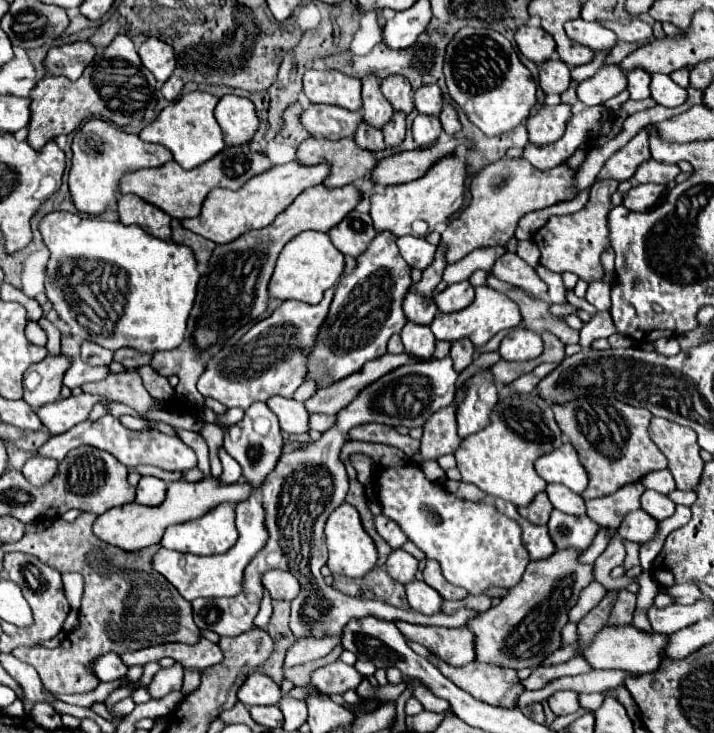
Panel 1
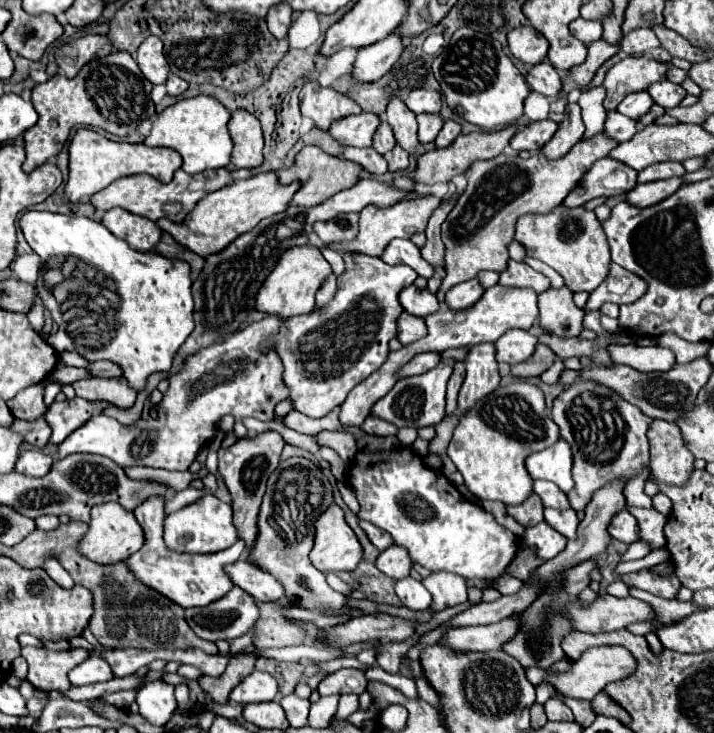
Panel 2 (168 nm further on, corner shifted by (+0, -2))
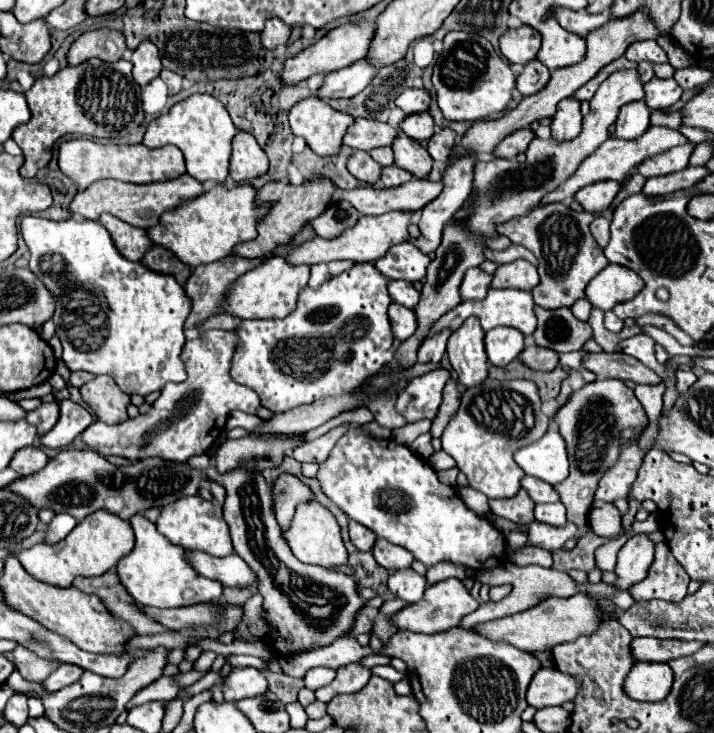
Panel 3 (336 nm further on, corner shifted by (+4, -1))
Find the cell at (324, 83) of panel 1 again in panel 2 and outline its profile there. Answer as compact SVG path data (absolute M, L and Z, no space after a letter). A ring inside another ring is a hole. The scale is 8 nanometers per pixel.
M308 81L300 91L302 115L314 119L320 129L328 129L332 121L362 113L348 95L340 95L332 87L322 87L318 81Z

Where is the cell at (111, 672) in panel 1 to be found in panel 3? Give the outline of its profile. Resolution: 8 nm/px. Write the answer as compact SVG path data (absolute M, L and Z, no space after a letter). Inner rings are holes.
M60 664L54 674L50 674L44 682L42 682L42 688L46 692L58 692L60 688L68 686L68 684L74 684L78 678L82 676L82 668L78 666L72 666L72 664Z

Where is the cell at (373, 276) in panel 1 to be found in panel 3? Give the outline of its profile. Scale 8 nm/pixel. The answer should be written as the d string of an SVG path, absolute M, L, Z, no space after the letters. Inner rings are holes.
M356 264L320 288L300 290L298 306L282 320L244 320L236 326L238 344L232 356L232 380L256 390L260 406L270 412L286 412L302 404L312 404L318 398L340 396L354 390L368 376L376 374L394 358L394 336L388 320L390 294L386 290L388 278L372 264Z

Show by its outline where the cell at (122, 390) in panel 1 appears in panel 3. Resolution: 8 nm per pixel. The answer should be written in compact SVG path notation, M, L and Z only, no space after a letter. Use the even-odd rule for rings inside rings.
M96 376L80 388L82 398L92 404L98 420L106 424L120 424L128 418L126 406L130 404L130 396L124 394L116 382L108 376Z

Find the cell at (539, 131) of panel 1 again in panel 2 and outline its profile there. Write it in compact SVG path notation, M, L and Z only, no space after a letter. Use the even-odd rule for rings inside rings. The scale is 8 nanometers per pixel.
M552 119L532 121L510 139L510 145L516 151L522 151L522 149L540 151L544 147L544 143L548 143L552 139L556 129L558 129L558 123L552 121Z

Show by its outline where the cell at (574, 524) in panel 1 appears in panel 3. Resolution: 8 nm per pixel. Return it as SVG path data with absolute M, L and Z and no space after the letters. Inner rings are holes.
M560 502L554 504L536 504L534 508L534 518L544 524L552 526L564 526L566 524L566 510Z

